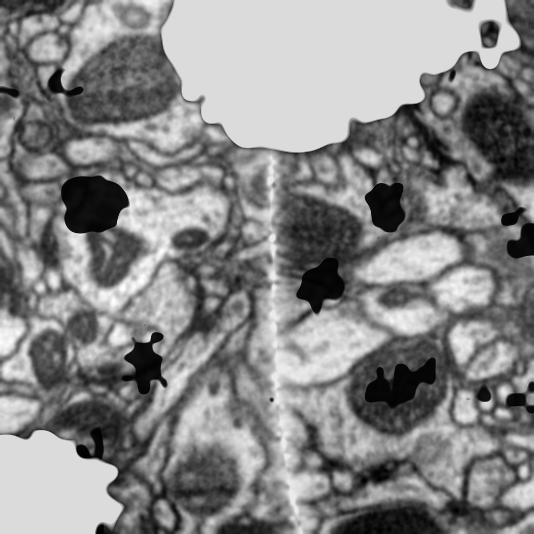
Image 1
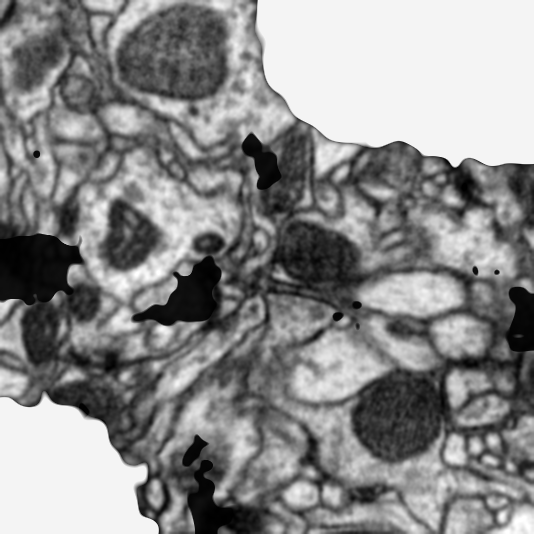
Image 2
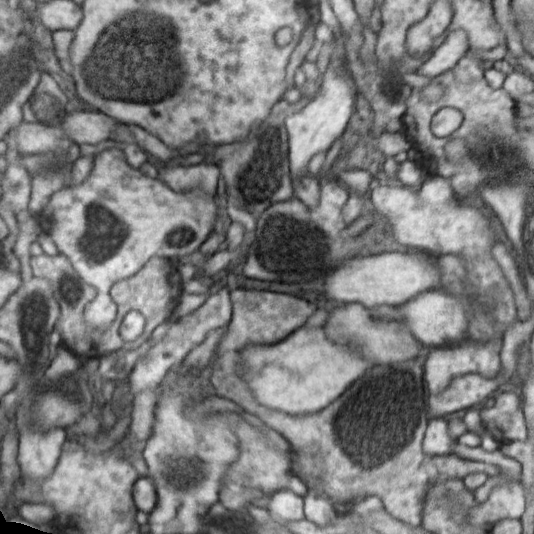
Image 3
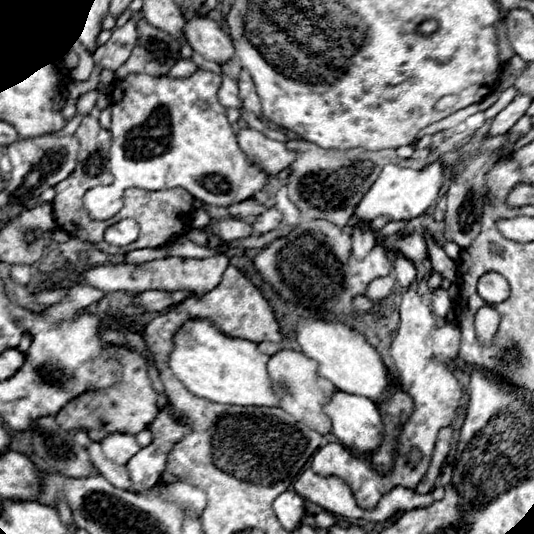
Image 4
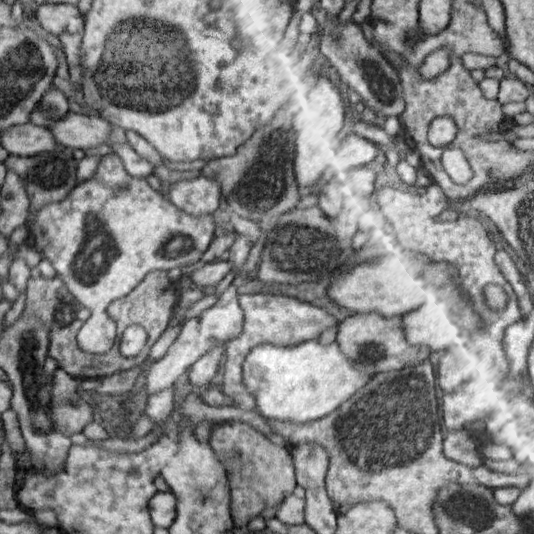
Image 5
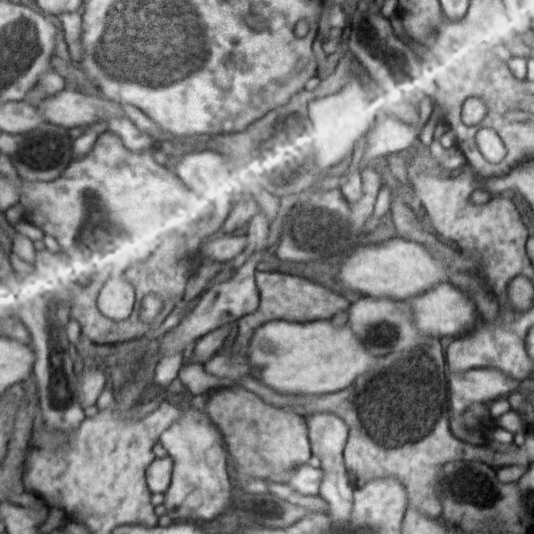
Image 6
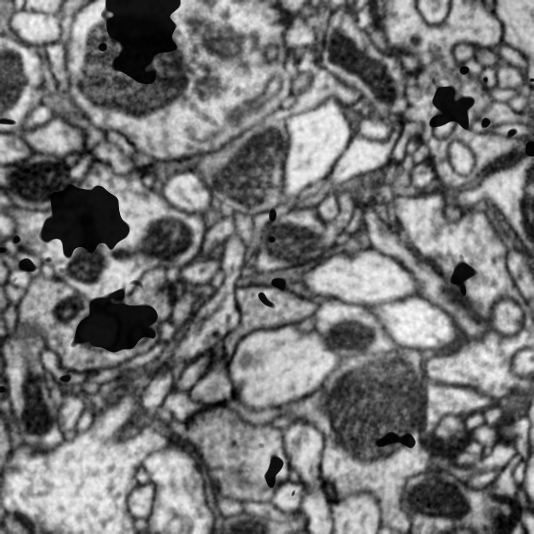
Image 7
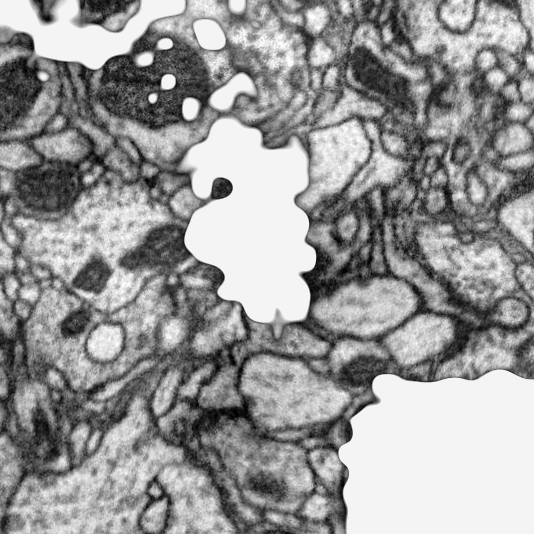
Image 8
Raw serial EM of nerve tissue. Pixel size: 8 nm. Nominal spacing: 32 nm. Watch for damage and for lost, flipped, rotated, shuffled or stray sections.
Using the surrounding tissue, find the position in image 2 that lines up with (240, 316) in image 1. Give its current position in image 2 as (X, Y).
(257, 318)

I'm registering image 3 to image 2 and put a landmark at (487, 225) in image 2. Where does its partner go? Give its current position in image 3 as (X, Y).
(447, 197)

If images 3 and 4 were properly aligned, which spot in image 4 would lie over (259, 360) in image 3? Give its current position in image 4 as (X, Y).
(203, 339)

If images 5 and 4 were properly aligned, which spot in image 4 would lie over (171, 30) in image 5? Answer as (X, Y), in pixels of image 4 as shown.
(360, 27)

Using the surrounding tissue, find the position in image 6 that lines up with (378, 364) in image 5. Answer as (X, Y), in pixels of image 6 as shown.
(391, 345)

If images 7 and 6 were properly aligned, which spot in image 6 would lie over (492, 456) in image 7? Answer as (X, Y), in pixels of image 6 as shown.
(524, 446)

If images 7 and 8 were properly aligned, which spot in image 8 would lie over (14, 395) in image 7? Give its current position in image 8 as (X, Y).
(22, 422)

